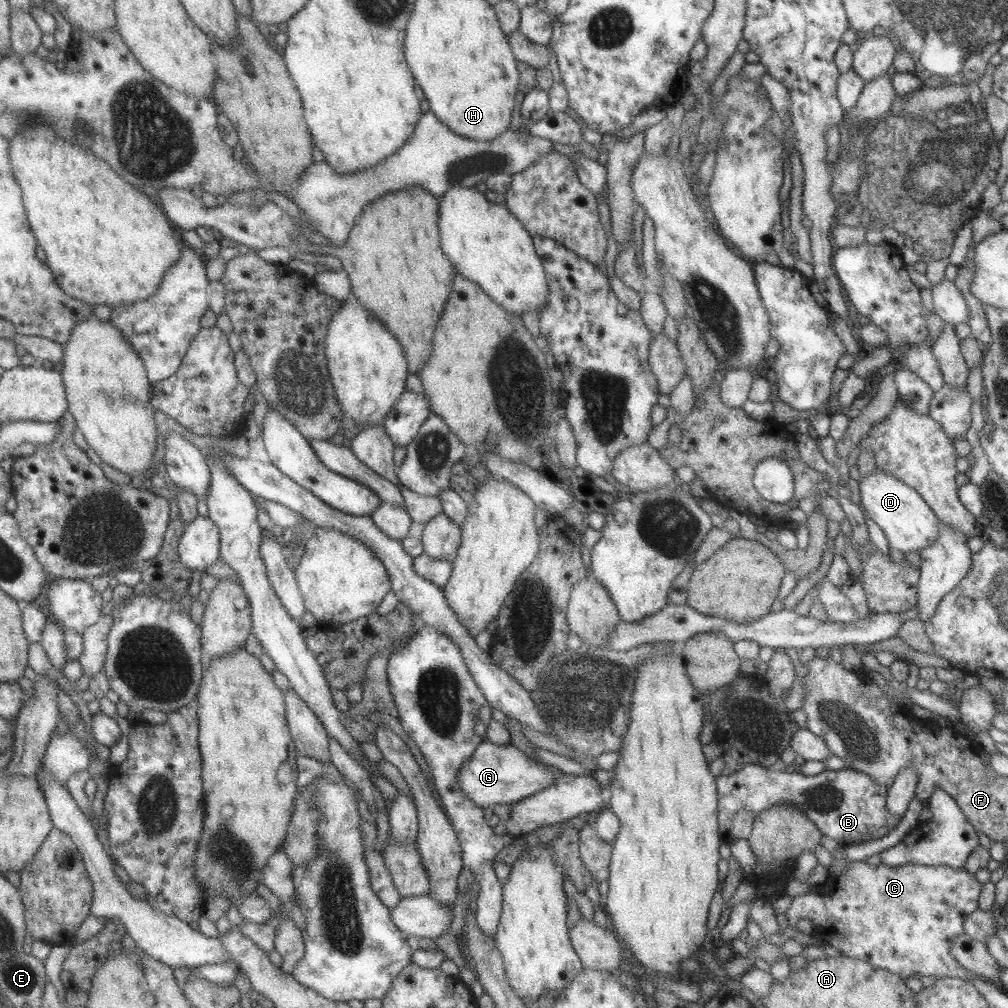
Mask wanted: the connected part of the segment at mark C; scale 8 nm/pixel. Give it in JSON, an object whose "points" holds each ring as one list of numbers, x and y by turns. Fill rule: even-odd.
{"points":[[854,861,839,873,829,871,825,883,820,887,793,896,784,915,787,924,795,928,799,919,815,922,814,935,820,942,826,940,828,945,839,950,841,955,864,960,875,968,892,972,902,979,921,974,934,976,935,979,955,977,966,980,969,978,969,971,951,957,949,944,955,936,964,934,963,920,977,909,981,885,974,874,963,869,921,864,869,866,867,862]]}

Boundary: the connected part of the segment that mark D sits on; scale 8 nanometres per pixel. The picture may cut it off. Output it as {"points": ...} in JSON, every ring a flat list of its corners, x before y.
{"points":[[873,471,859,479,860,505,868,518,883,531,890,550,899,550,903,554,914,551,919,554,921,548,928,547,937,539,939,523,929,505,913,488,901,483,885,471]]}

